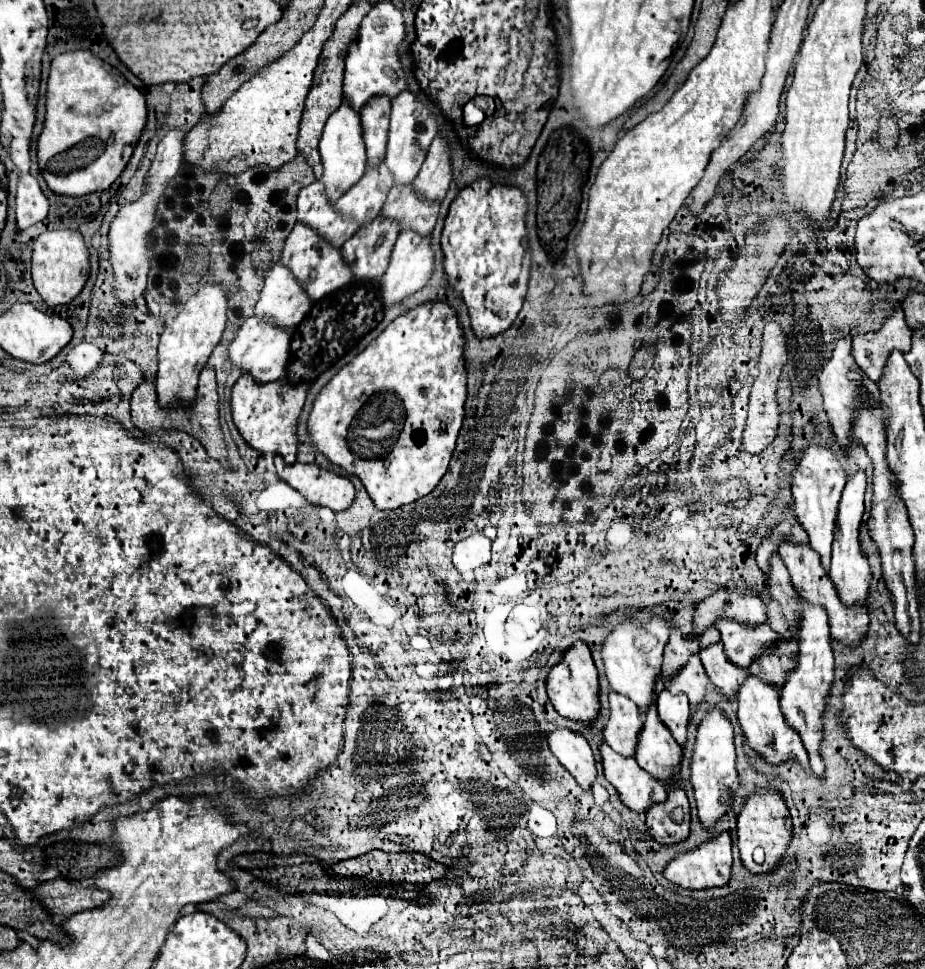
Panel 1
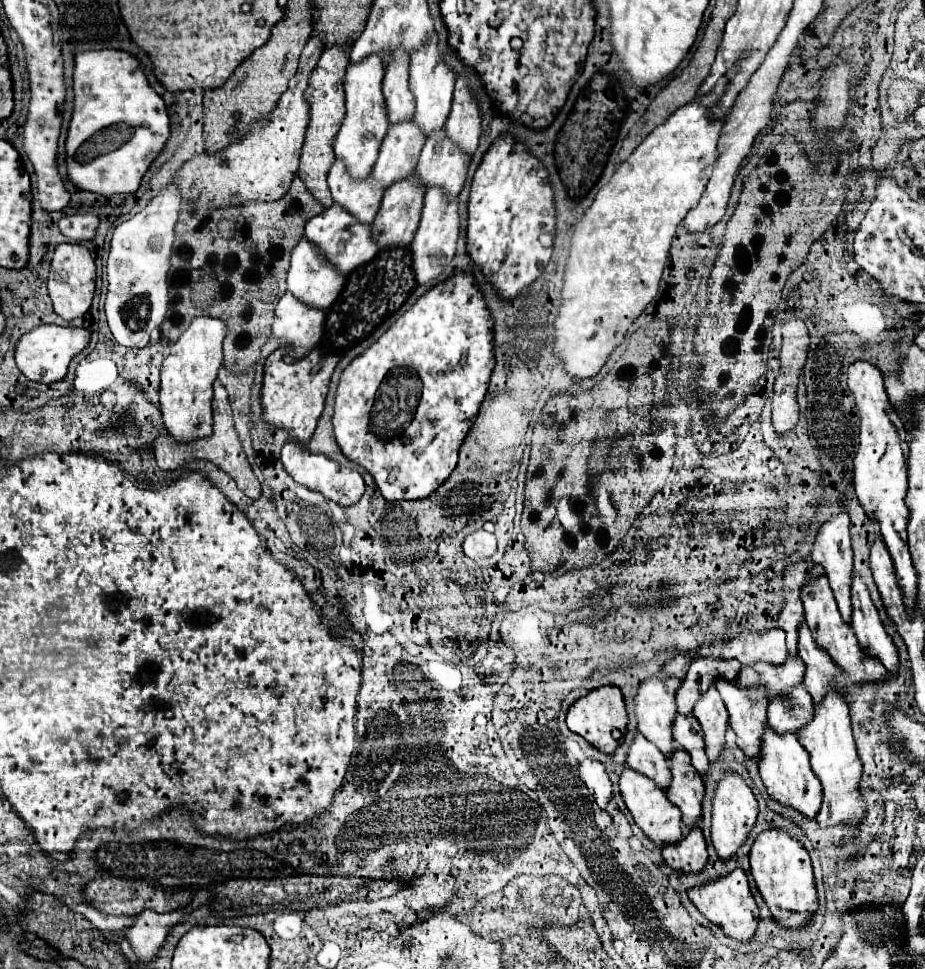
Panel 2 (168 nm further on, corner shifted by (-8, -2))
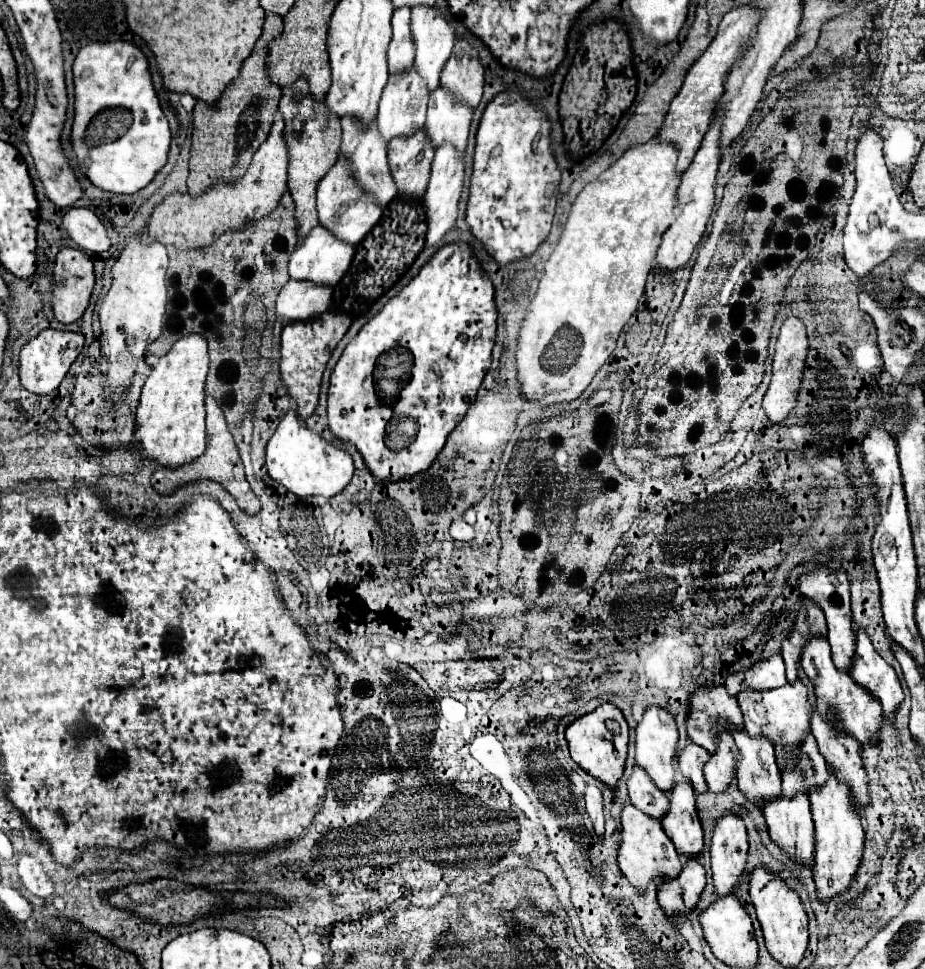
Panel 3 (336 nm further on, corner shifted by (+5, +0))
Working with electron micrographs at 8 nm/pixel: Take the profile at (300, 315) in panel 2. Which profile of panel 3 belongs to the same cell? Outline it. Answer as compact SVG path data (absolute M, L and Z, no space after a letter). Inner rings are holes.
M290 280L276 300L276 314L288 320L310 320L328 310L332 300L332 288L324 284L306 284L302 280Z

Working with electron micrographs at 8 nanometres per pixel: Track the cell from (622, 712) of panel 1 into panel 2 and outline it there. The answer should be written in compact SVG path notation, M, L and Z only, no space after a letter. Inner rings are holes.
M637 734L633 744L629 746L627 766L631 766L633 770L637 770L649 778L653 778L659 784L659 788L663 788L663 790L669 786L671 774L669 774L667 758L661 754L661 750L655 744L651 744L641 734Z

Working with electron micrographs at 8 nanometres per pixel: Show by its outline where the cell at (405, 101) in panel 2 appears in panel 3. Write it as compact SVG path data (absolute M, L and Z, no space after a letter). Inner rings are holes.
M396 8L392 16L392 42L388 48L390 72L408 68L414 62L414 38L410 32L410 8Z

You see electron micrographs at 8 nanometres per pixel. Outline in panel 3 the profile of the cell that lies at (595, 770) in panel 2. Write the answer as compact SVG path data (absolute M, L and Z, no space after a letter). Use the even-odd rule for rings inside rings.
M588 784L584 800L586 800L586 812L588 812L588 816L594 824L596 836L602 838L604 836L604 814L602 814L602 794L600 794L600 790L594 784Z

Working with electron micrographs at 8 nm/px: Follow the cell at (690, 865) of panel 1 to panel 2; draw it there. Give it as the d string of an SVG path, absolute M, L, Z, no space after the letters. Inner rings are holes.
M735 868L729 874L713 878L711 882L693 886L693 888L689 888L687 894L689 894L689 900L697 906L697 910L703 912L709 922L719 924L727 936L731 936L735 940L749 940L755 934L757 920L759 920L759 908L749 892L747 876L745 876L743 868Z

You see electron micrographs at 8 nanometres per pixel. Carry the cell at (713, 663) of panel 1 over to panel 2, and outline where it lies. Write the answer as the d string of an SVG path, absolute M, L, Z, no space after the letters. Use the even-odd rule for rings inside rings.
M715 678L715 686L729 710L731 728L737 734L737 746L751 758L759 756L759 744L763 726L767 720L767 698L763 686L741 688L739 682L729 682L725 678Z

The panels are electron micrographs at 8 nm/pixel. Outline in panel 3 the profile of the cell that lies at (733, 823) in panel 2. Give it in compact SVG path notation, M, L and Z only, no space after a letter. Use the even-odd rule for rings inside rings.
M728 812L716 822L710 854L716 894L718 896L734 894L744 874L748 856L748 838L740 816Z

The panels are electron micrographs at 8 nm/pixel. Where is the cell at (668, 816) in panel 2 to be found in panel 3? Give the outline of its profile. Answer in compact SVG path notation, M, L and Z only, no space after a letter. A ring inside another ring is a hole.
M626 804L622 810L622 832L620 832L620 852L618 852L618 866L622 874L628 878L628 882L644 892L650 882L662 880L662 876L678 876L682 870L680 856L676 854L676 848L672 840L662 830L662 824L644 812L636 810L632 804Z

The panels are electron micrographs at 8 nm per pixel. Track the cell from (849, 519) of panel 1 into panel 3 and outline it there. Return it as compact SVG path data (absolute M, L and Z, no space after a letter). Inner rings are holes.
M856 630L856 656L850 668L850 676L862 684L876 700L880 700L884 716L894 722L898 706L904 700L902 686L894 668L874 650L864 630Z

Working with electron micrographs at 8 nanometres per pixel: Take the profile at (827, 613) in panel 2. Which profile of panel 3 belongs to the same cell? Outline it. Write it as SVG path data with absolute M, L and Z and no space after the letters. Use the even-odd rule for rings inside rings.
M814 638L804 646L802 652L802 668L810 680L814 680L814 692L818 696L818 708L822 712L830 710L830 716L834 716L836 728L842 728L842 732L854 736L860 746L876 744L882 728L882 706L878 700L874 700L862 686L858 686L848 672L842 672L834 666L830 656L830 644L826 638Z

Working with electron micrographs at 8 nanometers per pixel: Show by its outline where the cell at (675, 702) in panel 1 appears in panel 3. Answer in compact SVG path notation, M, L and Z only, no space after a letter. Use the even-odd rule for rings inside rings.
M696 744L686 746L678 756L680 772L692 782L692 788L696 792L706 792L708 790L708 784L702 776L702 764L706 764L706 760L710 760L710 754L702 746L696 746Z

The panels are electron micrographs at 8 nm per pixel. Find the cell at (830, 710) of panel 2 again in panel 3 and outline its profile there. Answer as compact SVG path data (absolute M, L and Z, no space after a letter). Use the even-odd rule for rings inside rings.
M834 774L822 788L810 790L812 818L816 826L816 864L814 864L814 882L820 902L830 902L834 896L846 892L858 872L864 852L864 828L856 812L850 788L840 784Z

